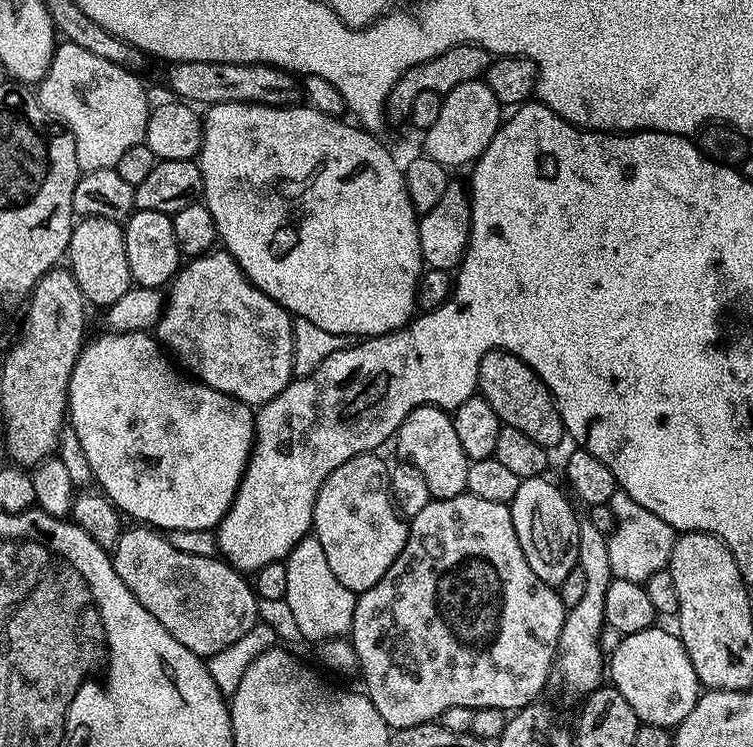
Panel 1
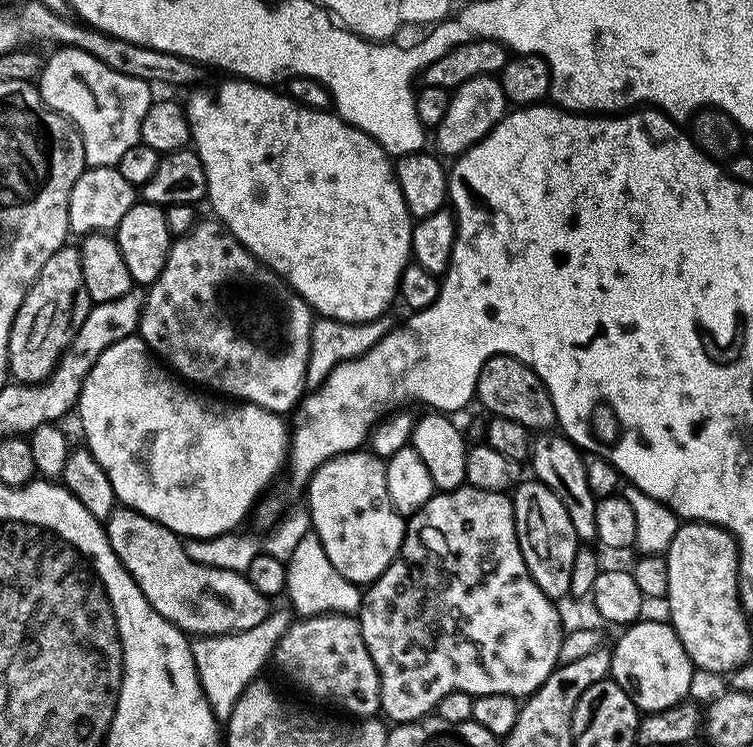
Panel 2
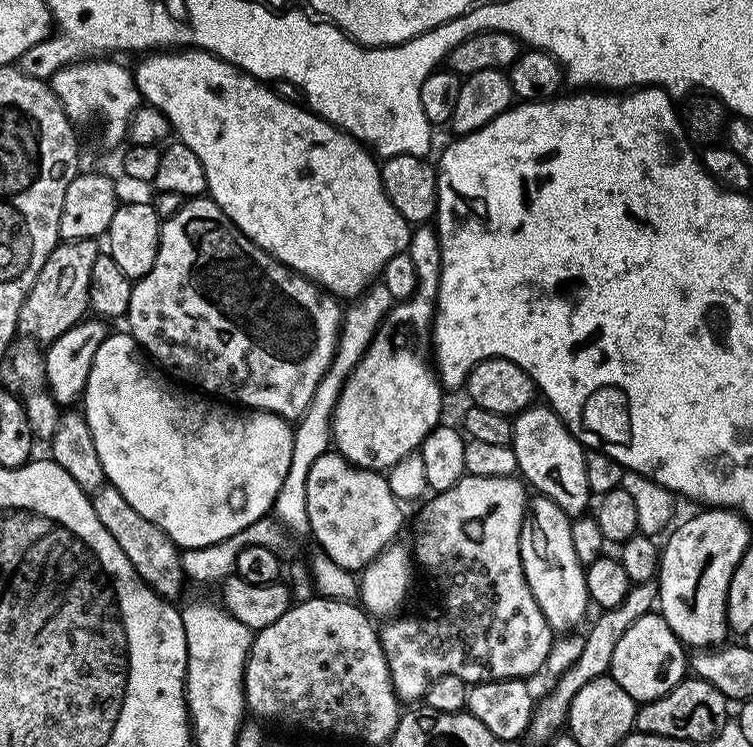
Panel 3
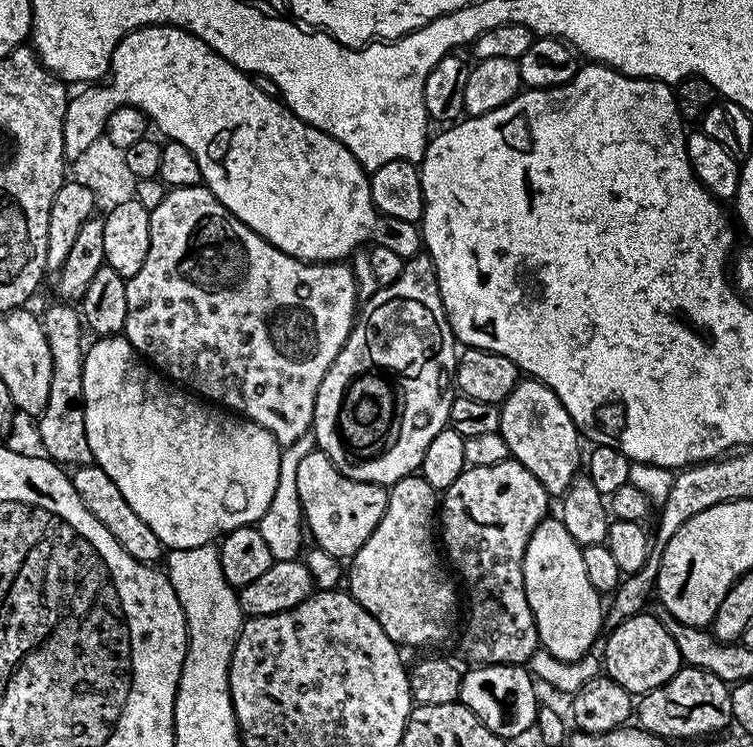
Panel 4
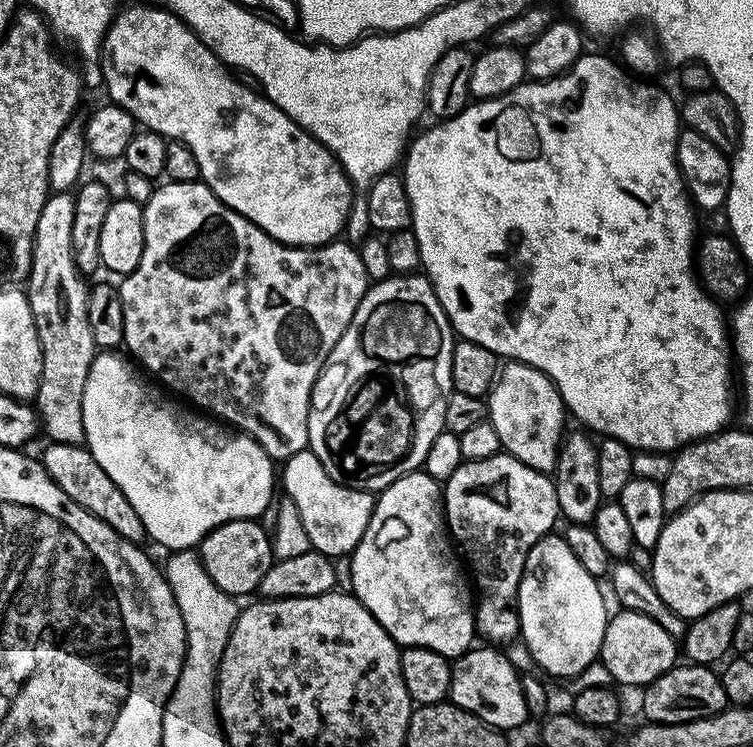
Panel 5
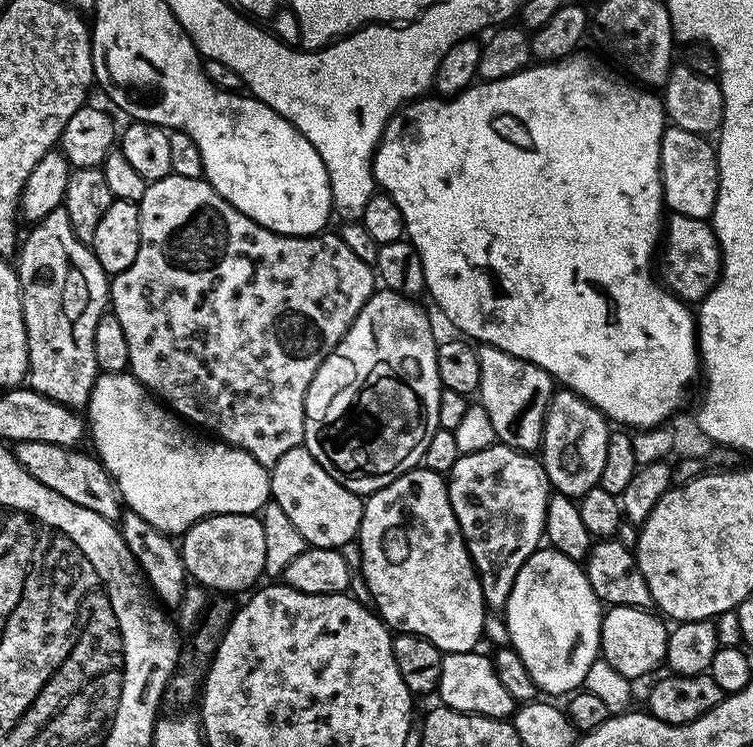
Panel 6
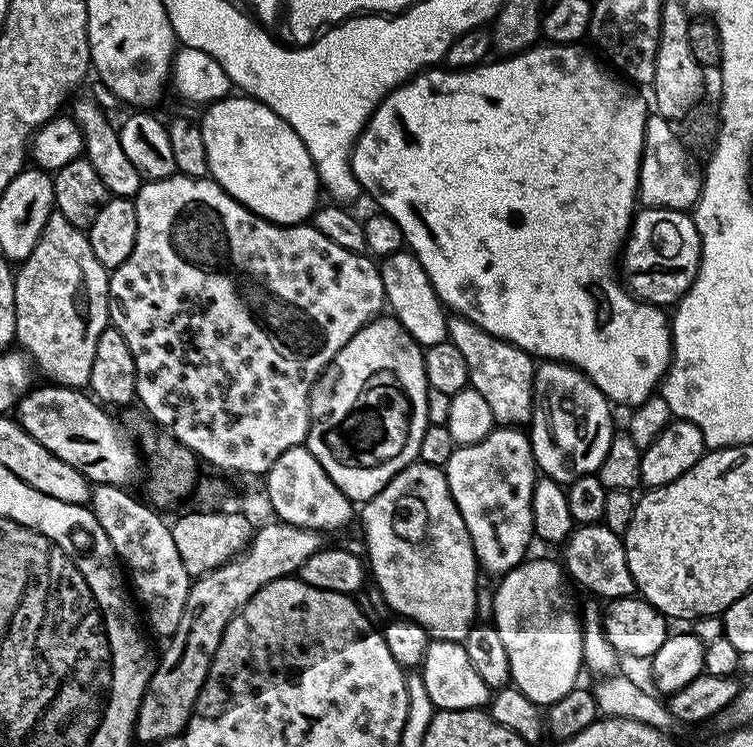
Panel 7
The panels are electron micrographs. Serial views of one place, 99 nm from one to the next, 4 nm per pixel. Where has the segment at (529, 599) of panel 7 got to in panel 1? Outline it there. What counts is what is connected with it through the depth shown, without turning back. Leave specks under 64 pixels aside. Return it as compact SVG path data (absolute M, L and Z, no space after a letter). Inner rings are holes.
M544 478L521 480L518 494L514 494L510 507L514 530L518 534L522 554L526 554L526 562L530 562L530 570L534 570L542 582L558 586L562 578L577 567L580 520L572 509L573 501L566 495L565 489L555 488L546 481Z

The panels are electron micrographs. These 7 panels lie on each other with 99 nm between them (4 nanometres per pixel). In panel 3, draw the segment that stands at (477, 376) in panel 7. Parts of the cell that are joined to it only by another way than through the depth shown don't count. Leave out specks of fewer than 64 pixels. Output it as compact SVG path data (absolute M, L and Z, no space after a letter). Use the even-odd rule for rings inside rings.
M533 406L512 420L512 449L518 458L518 472L539 495L550 498L570 518L589 511L588 499L593 499L590 482L586 482L586 451L564 425L564 419L550 406Z

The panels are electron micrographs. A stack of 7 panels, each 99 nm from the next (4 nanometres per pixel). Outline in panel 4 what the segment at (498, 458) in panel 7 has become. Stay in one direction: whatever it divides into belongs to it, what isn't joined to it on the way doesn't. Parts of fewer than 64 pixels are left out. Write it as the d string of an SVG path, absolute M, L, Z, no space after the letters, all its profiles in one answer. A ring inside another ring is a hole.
M509 459L502 462L498 466L468 466L449 488L443 489L442 507L438 512L438 524L444 527L444 544L442 540L442 548L448 551L448 560L456 567L456 572L460 575L459 583L462 585L462 592L468 595L468 621L464 624L464 637L460 640L460 652L466 659L472 660L473 665L481 664L518 664L527 665L531 661L532 656L540 647L540 639L538 638L538 630L534 622L534 614L530 610L530 602L526 598L526 590L524 589L524 555L526 554L526 546L530 542L530 538L534 534L536 527L543 522L549 515L548 503L550 497L548 492L542 486L542 482L538 482L538 478L534 478L534 474L530 474L530 470L526 470L526 466L522 466L516 460Z

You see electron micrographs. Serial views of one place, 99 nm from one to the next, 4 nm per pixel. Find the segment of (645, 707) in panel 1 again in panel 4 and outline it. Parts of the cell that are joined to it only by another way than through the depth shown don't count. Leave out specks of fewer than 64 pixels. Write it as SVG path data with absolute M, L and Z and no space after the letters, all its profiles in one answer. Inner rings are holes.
M655 615L632 616L626 622L615 625L611 631L608 641L604 644L604 652L602 651L602 668L611 680L631 692L633 697L639 698L645 692L670 682L670 678L674 678L674 674L680 671L682 661L678 654L678 646L674 646L674 638L670 638L666 626L662 626L662 622L658 622Z

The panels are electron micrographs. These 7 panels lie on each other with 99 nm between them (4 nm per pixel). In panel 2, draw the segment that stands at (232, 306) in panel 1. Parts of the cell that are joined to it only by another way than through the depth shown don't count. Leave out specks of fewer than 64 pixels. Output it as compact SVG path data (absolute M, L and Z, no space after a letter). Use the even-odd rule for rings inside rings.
M209 218L209 220L201 219L186 235L173 239L172 249L166 258L166 266L162 266L162 274L158 274L154 283L147 285L144 313L140 315L138 335L177 377L183 378L193 385L203 386L221 397L246 404L257 404L271 412L288 414L300 403L306 392L305 380L307 378L307 360L311 350L313 321L312 307L293 288L288 287L283 276L277 276L258 258L254 258L254 254L247 252L219 220Z

